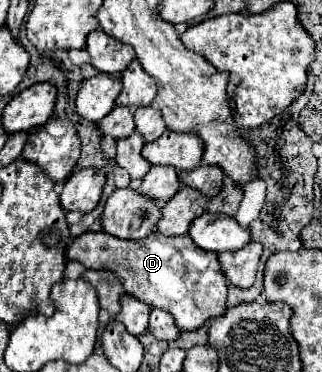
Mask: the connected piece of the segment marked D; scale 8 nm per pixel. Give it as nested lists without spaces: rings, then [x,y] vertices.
[[[88,231],[76,237],[72,245],[68,245],[66,255],[68,259],[80,261],[86,269],[108,269],[86,271],[82,277],[96,287],[100,307],[108,309],[112,317],[120,313],[120,295],[124,295],[124,291],[152,307],[172,313],[180,331],[194,331],[202,327],[208,319],[218,317],[226,311],[228,287],[218,263],[218,253],[196,247],[190,235],[166,237],[160,233],[152,233],[140,241],[124,241],[104,231]]]

